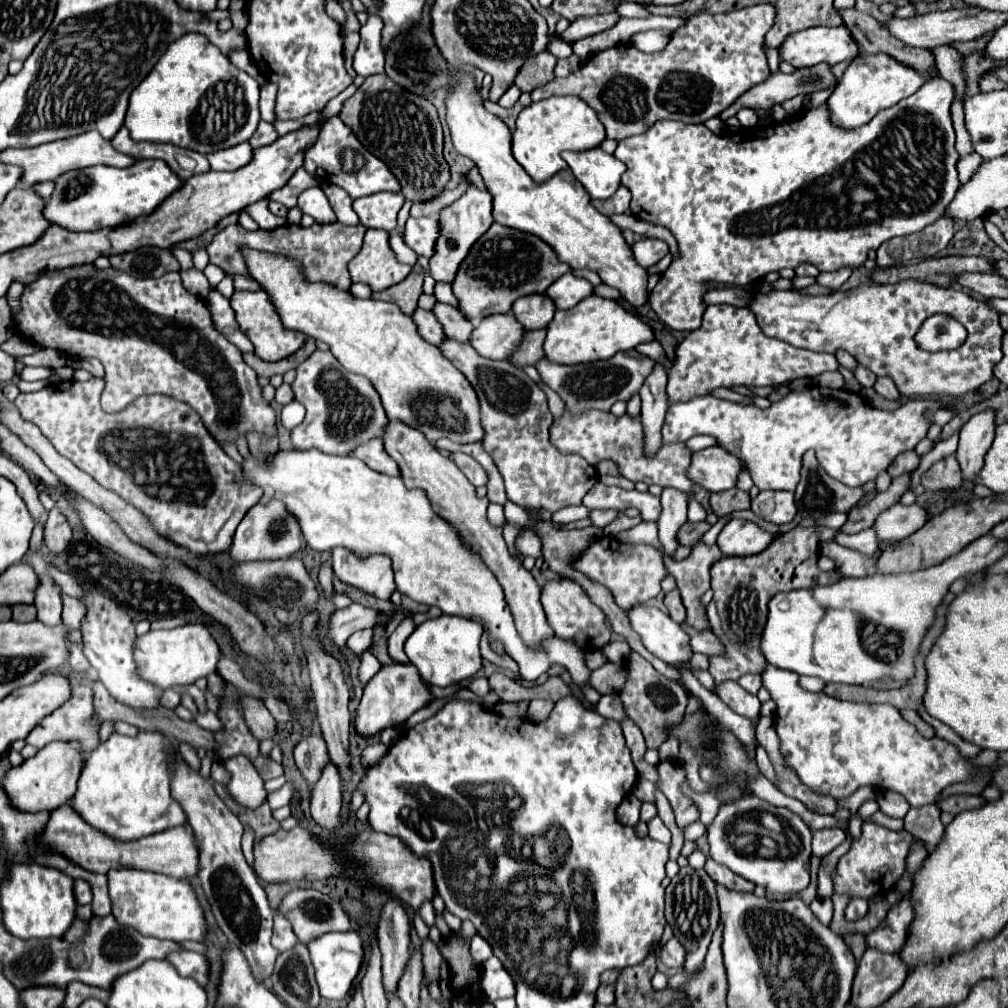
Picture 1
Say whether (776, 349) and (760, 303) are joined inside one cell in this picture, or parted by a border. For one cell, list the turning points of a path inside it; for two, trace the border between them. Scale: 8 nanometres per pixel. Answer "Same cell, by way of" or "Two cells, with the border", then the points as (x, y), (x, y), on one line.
Two cells, with the border (747, 308), (750, 310), (750, 313), (754, 314), (757, 324), (767, 336), (777, 340), (784, 340), (797, 348), (806, 348), (835, 355)

